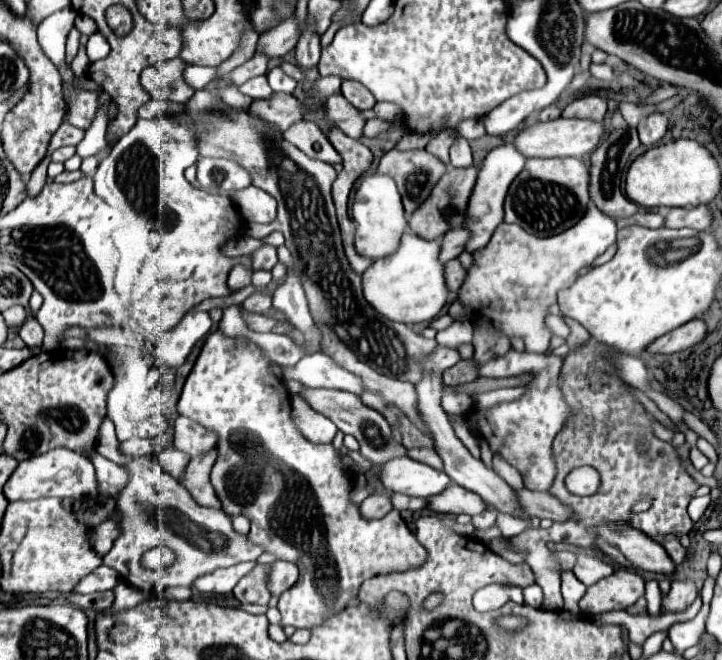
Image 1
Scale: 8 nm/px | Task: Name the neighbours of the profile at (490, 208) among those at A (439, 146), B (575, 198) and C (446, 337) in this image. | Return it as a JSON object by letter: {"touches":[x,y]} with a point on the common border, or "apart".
{"A":"apart","B":{"touches":[508,189]},"C":"apart"}

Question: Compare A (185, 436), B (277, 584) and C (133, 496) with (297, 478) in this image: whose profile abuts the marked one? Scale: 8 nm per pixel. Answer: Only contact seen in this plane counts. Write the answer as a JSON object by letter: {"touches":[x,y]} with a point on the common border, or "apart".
{"A":{"touches":[202,426]},"B":{"touches":[291,586]},"C":{"touches":[226,512]}}

